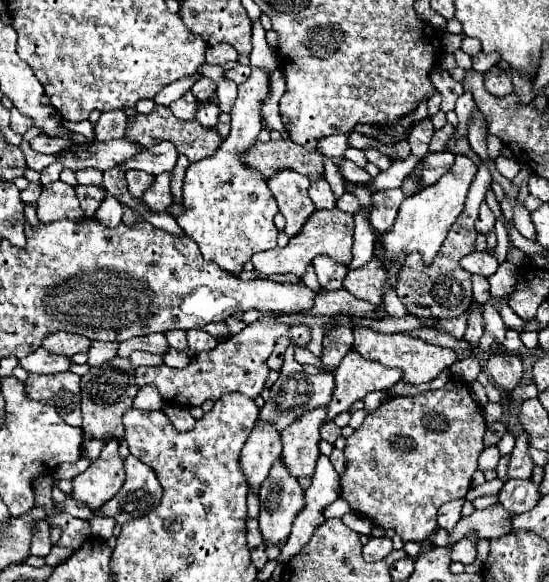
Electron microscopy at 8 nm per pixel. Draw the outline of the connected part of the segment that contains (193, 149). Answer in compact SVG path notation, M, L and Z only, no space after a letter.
M157 105L151 113L147 115L141 115L137 113L135 117L129 117L127 119L127 129L125 129L125 139L129 139L131 143L139 145L139 147L151 147L151 145L157 145L161 141L171 141L177 149L177 155L185 155L191 163L195 161L201 161L205 157L211 157L219 145L223 143L223 139L219 137L217 129L213 127L203 127L197 119L189 119L189 121L183 121L183 119L177 119L169 107L163 107L163 105Z

